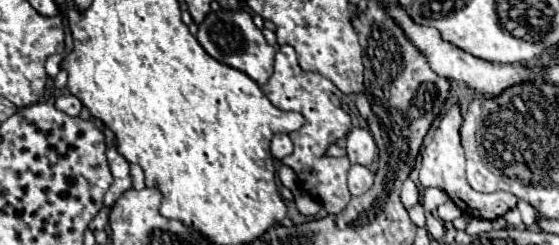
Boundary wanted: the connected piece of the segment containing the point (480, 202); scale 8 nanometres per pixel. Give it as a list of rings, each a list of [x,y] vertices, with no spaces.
[[[452,106],[448,110],[448,114],[442,118],[438,130],[434,132],[430,144],[424,148],[424,154],[422,154],[422,168],[420,168],[420,182],[424,188],[440,188],[444,190],[452,200],[454,204],[466,212],[468,216],[474,216],[474,218],[486,218],[486,220],[494,220],[498,216],[502,216],[504,212],[508,212],[510,208],[516,206],[518,198],[512,196],[510,192],[492,192],[492,194],[482,194],[482,192],[476,192],[472,190],[472,186],[466,182],[466,176],[464,176],[464,150],[462,150],[462,144],[460,144],[460,126],[462,126],[462,110],[460,106]]]

